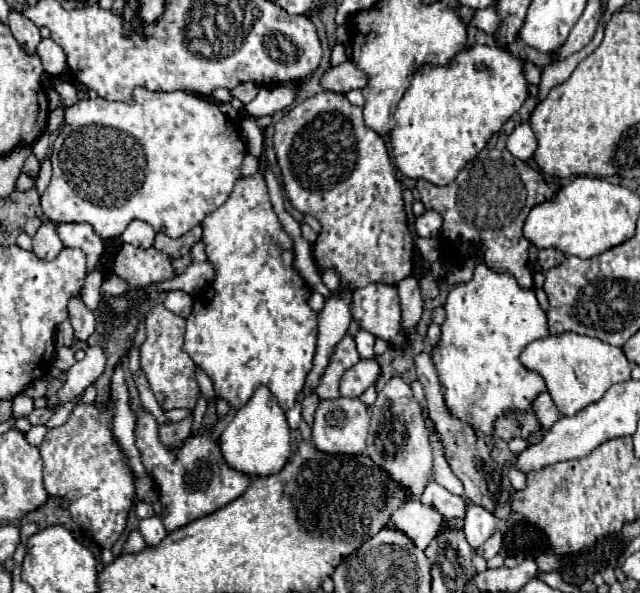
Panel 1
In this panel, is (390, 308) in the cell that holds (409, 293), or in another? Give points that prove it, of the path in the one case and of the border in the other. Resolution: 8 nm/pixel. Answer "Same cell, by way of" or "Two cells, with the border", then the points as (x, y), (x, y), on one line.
Two cells, with the border (396, 285), (396, 287), (398, 288), (398, 295), (402, 312), (401, 326), (404, 330), (404, 333), (407, 333), (407, 336), (409, 336)

